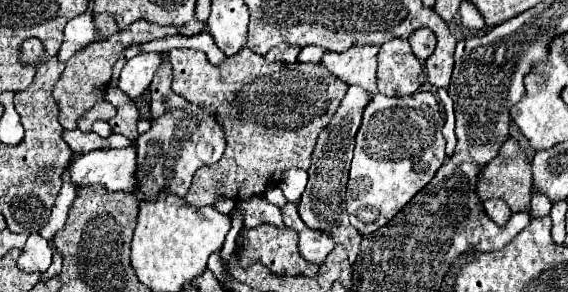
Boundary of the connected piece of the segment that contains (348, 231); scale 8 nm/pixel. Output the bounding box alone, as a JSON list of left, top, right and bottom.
[278,86,370,262]

